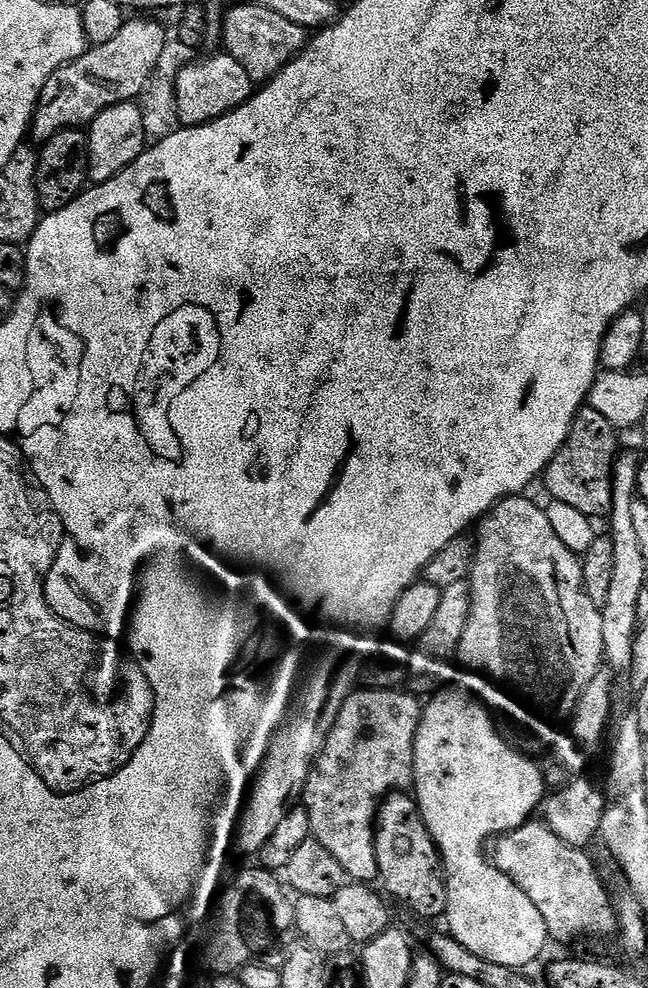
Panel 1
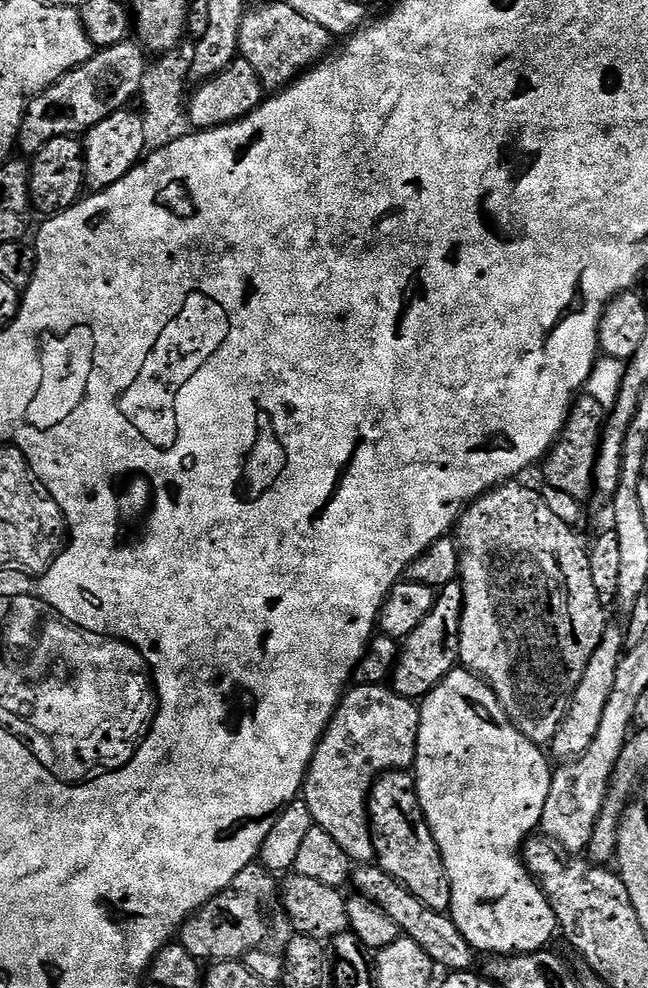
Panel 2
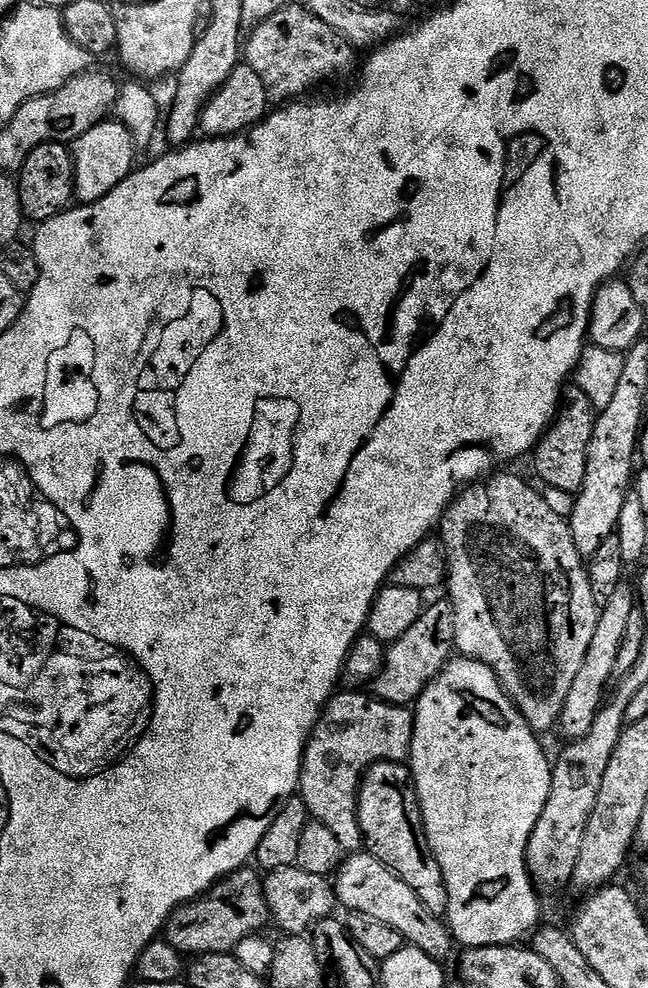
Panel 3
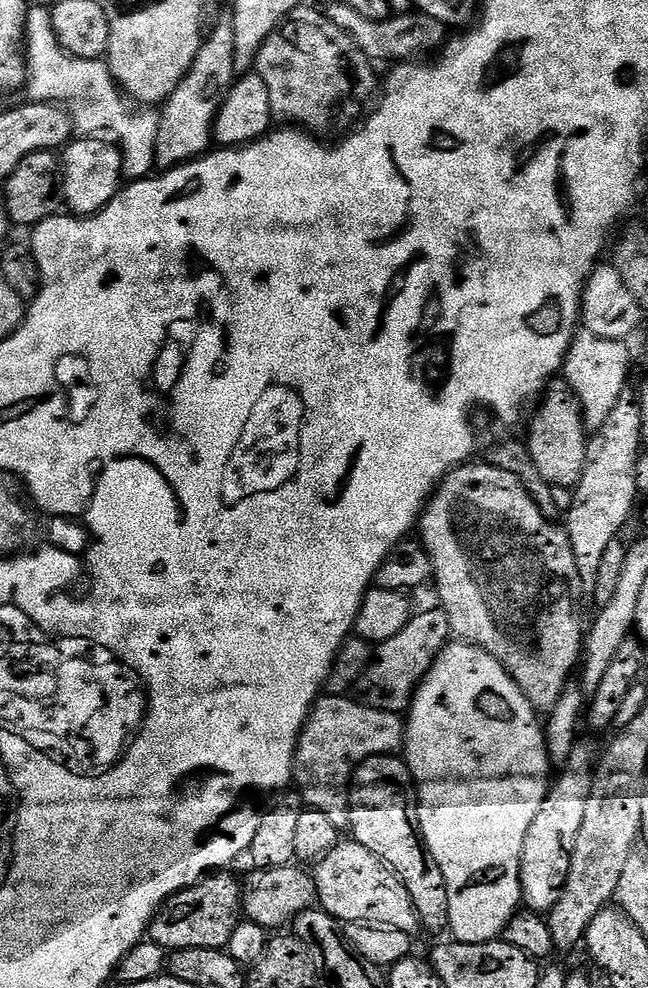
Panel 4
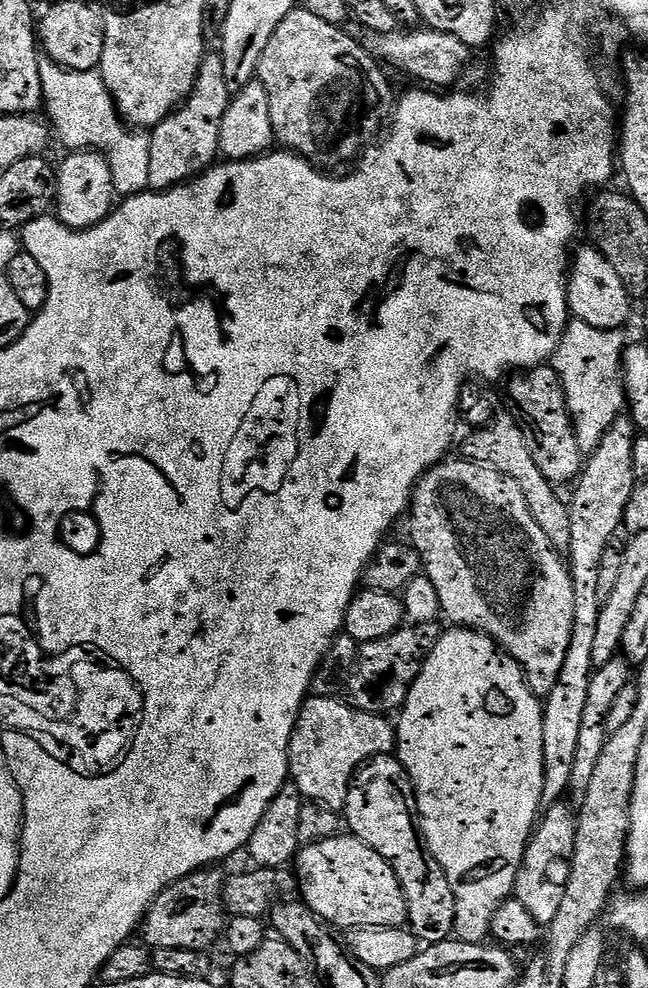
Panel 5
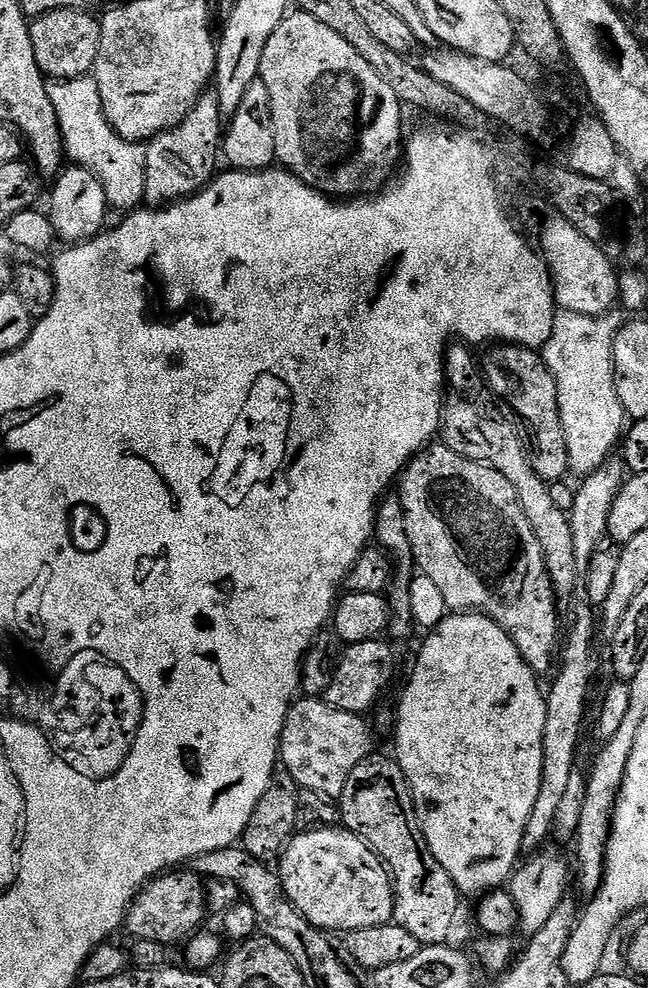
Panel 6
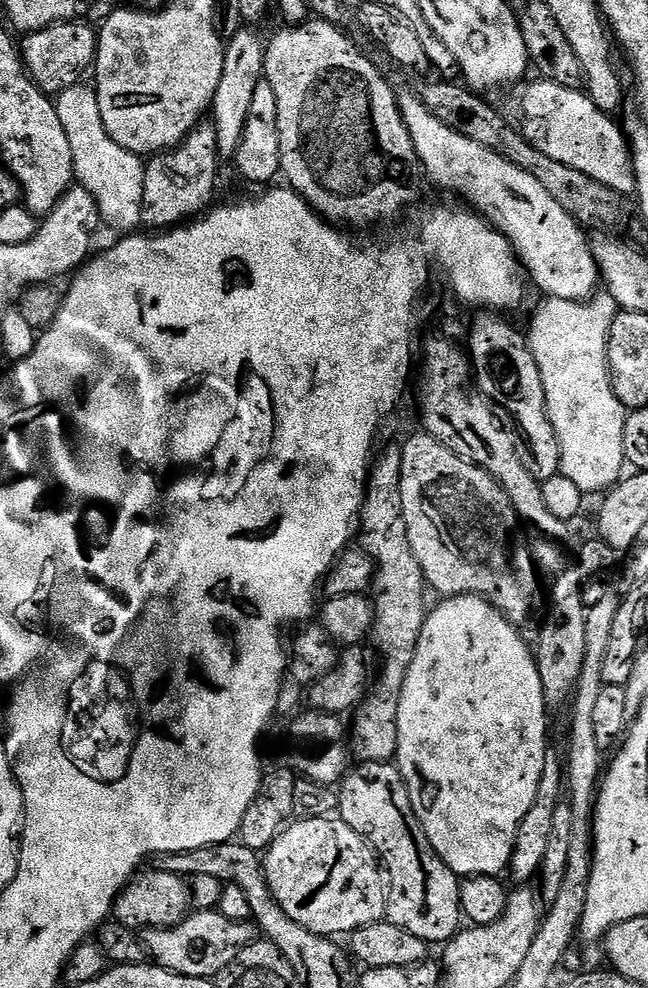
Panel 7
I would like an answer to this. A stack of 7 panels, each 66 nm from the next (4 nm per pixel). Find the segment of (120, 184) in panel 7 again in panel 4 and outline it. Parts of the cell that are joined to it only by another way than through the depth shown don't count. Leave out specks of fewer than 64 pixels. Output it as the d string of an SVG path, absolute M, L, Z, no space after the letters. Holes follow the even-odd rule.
M33 7L24 23L24 42L28 66L27 91L37 92L40 98L58 98L59 103L74 108L74 128L81 137L92 138L97 134L113 132L122 145L124 154L123 175L129 181L143 180L153 175L156 168L156 129L136 128L136 124L124 113L120 101L121 89L103 59L83 60L65 50L58 42L49 9Z

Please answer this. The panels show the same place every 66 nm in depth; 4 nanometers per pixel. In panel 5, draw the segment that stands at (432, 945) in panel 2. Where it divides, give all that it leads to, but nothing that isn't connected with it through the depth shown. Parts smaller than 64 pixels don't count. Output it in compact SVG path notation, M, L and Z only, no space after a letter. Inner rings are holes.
M341 834L334 838L326 838L317 844L305 844L301 847L295 861L294 861L294 875L298 885L298 896L303 903L307 904L314 914L318 914L328 924L331 924L333 929L347 930L350 928L357 928L358 926L400 926L408 919L408 907L406 906L406 898L400 889L398 878L394 874L394 870L386 863L381 856L374 850L370 850L370 846L362 843L357 836L351 834Z

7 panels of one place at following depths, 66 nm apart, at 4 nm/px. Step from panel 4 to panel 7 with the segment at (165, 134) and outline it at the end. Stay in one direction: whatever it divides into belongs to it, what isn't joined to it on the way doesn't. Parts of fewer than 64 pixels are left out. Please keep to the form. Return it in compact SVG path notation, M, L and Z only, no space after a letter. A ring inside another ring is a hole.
M201 122L181 144L153 155L144 165L144 214L143 223L152 226L176 226L213 207L212 195L216 192L216 179L220 176L222 153L218 146L215 123Z

